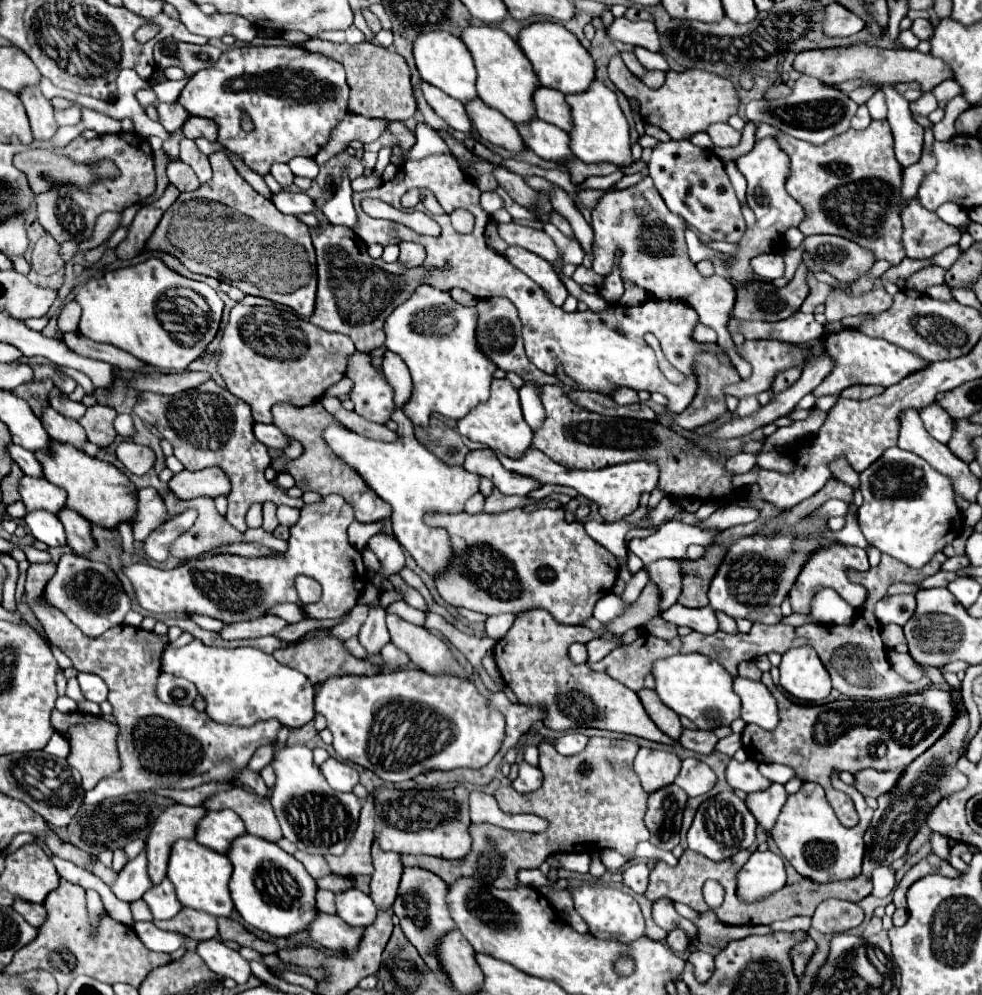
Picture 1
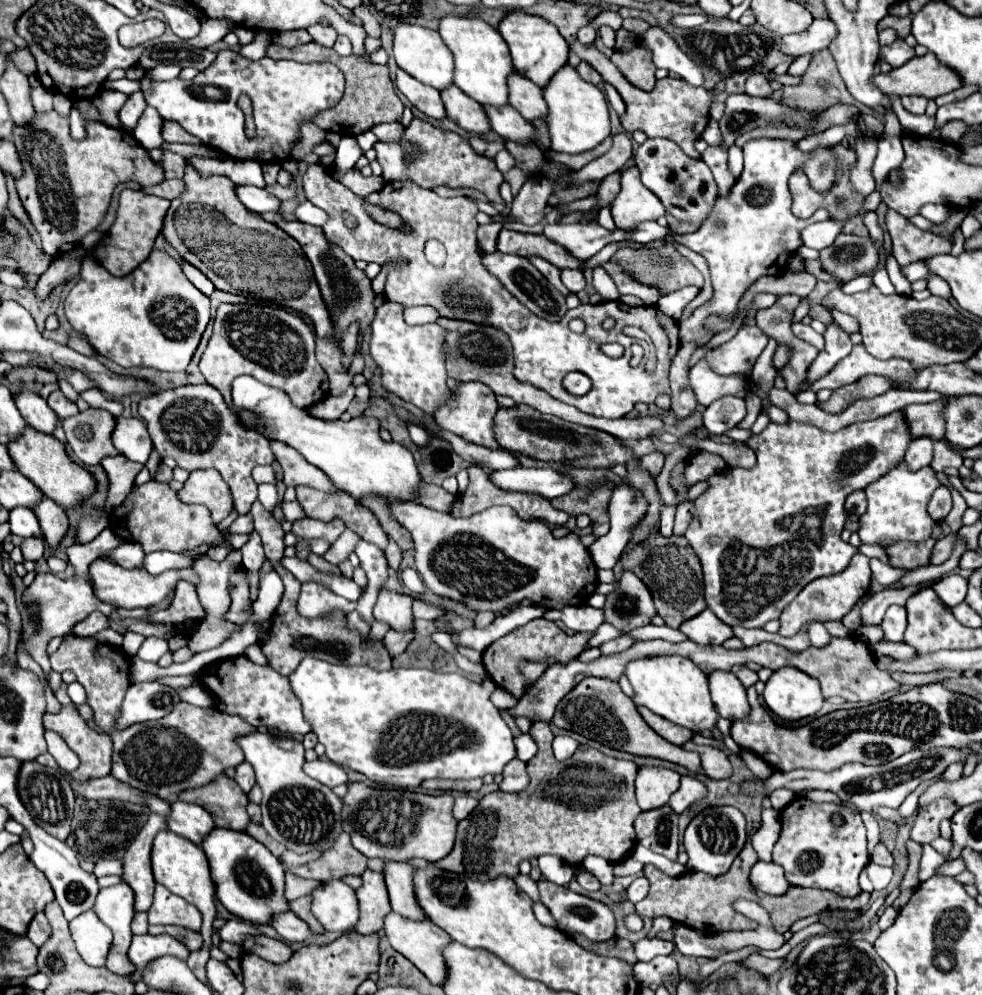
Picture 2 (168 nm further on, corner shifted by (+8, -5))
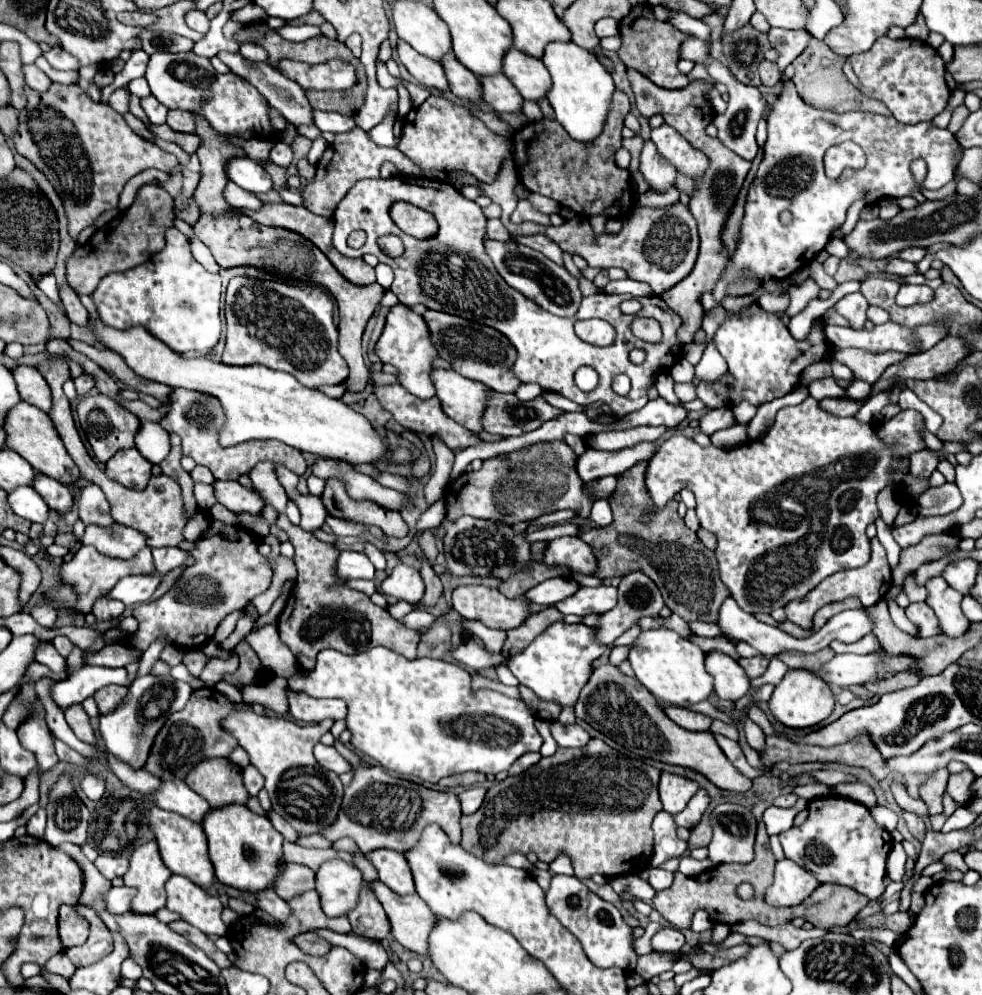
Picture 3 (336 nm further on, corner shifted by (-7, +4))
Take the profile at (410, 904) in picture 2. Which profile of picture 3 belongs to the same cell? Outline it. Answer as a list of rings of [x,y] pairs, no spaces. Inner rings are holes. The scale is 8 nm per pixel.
[[[376,849],[366,853],[366,857],[378,869],[378,879],[388,885],[398,895],[412,895],[416,893],[412,871],[408,867],[406,855],[392,851],[392,849]]]

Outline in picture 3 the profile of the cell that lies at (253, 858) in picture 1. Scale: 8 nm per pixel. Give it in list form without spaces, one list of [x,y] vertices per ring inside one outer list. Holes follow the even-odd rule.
[[[228,805],[222,809],[210,809],[202,821],[202,827],[208,837],[210,859],[220,883],[248,893],[272,889],[286,861],[282,853],[284,837],[272,827],[266,815],[256,815],[248,807]]]

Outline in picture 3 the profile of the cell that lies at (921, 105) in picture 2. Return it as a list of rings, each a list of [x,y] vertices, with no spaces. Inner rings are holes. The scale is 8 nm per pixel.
[[[884,35],[876,39],[870,51],[852,55],[852,59],[848,61],[852,63],[852,69],[860,79],[860,91],[886,103],[886,107],[900,123],[930,121],[944,109],[950,97],[944,81],[944,59],[938,55],[936,49],[920,39],[894,41]]]

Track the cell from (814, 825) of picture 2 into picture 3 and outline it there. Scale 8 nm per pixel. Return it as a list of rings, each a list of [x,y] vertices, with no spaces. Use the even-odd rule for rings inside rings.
[[[828,795],[828,797],[818,797],[808,803],[808,819],[800,827],[792,827],[784,833],[780,833],[780,843],[784,847],[784,853],[788,859],[798,863],[800,867],[808,869],[814,873],[818,883],[836,883],[836,885],[846,885],[868,899],[878,899],[882,891],[886,889],[884,885],[884,875],[886,875],[886,857],[892,849],[892,837],[886,829],[878,827],[874,819],[870,817],[868,809],[862,803],[856,803],[852,799],[840,797],[840,795]]]

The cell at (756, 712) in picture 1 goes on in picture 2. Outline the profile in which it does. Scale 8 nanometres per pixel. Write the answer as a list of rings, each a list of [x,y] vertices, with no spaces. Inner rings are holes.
[[[711,672],[709,674],[709,692],[713,706],[717,708],[721,718],[737,720],[749,714],[747,694],[743,684],[731,672]]]

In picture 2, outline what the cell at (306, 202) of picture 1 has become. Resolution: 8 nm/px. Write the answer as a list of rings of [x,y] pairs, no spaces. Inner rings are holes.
[[[235,186],[235,194],[241,200],[241,204],[245,204],[245,208],[249,208],[251,212],[277,212],[281,204],[279,198],[269,194],[265,188],[257,186]]]

